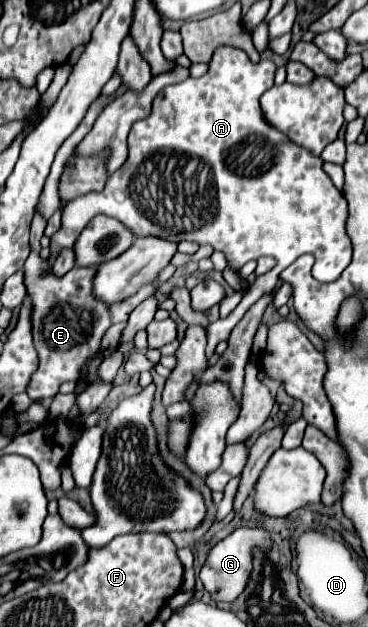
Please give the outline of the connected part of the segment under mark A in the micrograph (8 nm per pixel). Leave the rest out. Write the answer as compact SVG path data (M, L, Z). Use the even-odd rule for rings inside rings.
M221 46L215 50L205 76L187 78L179 84L163 88L153 100L151 114L143 120L133 122L129 132L129 158L113 176L109 176L105 190L71 200L63 208L63 226L53 236L53 252L49 264L53 264L53 258L61 248L73 248L87 222L101 212L105 216L117 218L137 236L151 234L173 242L195 240L201 246L211 244L215 250L221 250L225 254L233 268L241 268L245 262L257 260L261 256L273 256L277 260L275 268L265 272L265 276L257 276L253 288L249 288L237 308L227 318L219 318L207 328L209 358L213 356L215 346L221 340L229 338L231 330L249 310L249 306L257 302L265 292L273 290L277 286L281 270L295 262L301 254L315 256L315 278L319 282L337 280L351 260L351 244L345 232L347 204L343 194L337 192L331 178L323 170L321 158L309 156L309 152L297 148L297 144L293 144L287 136L281 136L281 132L265 124L259 108L259 98L265 88L273 86L273 76L273 62L261 60L253 64L249 56L239 48Z

